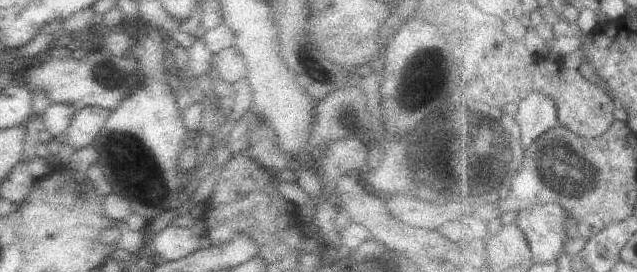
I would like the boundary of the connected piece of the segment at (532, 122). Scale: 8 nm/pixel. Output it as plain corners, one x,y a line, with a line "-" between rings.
531,92
525,100
521,100
521,126
525,128
525,140
529,140
529,146
545,134
545,130
559,124
557,112
557,100
543,92

